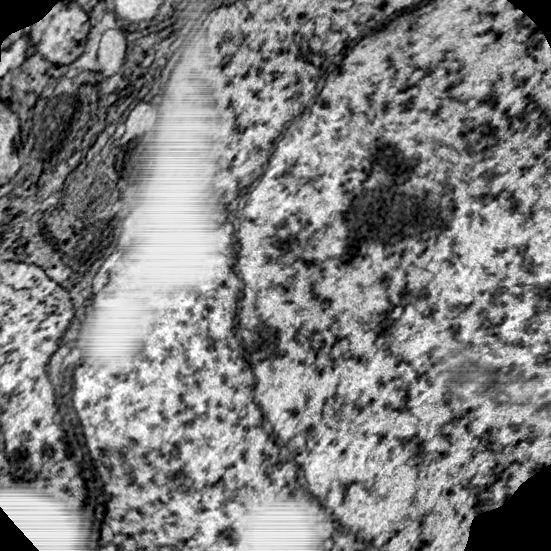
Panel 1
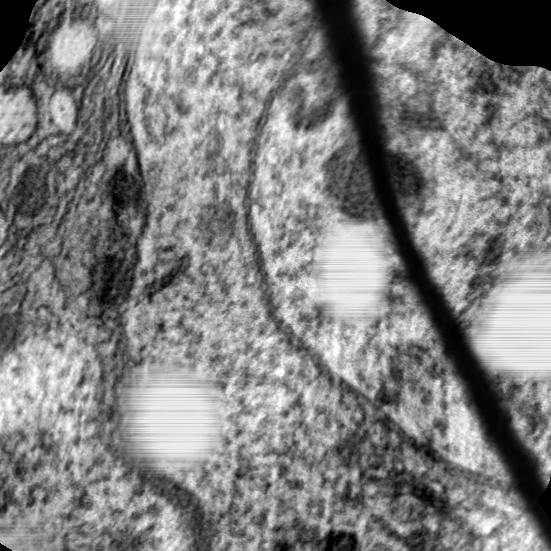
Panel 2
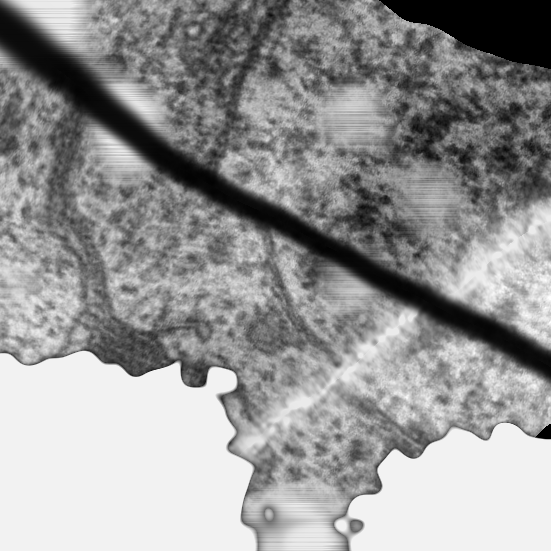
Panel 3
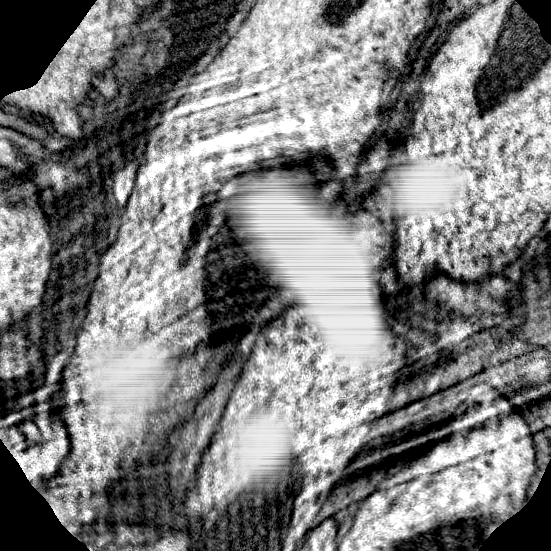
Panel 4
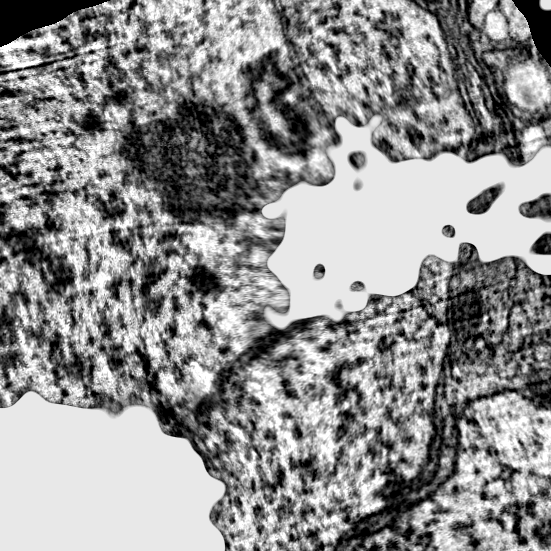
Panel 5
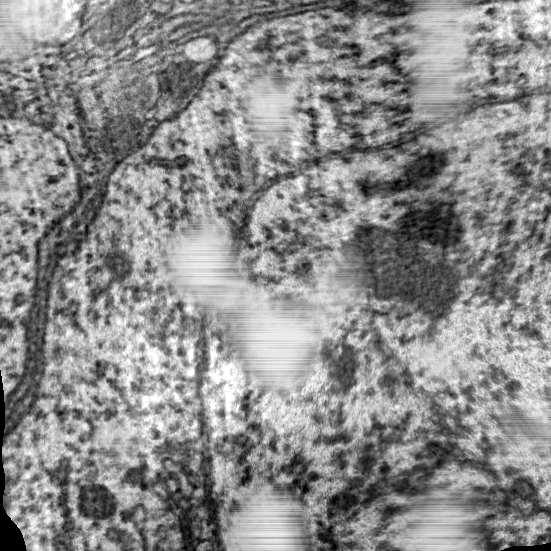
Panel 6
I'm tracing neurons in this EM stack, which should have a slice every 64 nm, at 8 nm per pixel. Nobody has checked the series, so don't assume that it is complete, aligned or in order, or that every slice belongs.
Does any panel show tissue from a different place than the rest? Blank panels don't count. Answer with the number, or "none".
4

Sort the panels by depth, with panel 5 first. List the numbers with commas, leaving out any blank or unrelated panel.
5, 2, 6, 1, 3

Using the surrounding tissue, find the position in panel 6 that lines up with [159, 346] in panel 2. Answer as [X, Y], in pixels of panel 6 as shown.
[126, 211]

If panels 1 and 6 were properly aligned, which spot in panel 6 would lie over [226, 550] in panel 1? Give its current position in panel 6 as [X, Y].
[118, 491]

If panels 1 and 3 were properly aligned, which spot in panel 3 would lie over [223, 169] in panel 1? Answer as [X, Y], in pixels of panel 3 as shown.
[290, 370]

